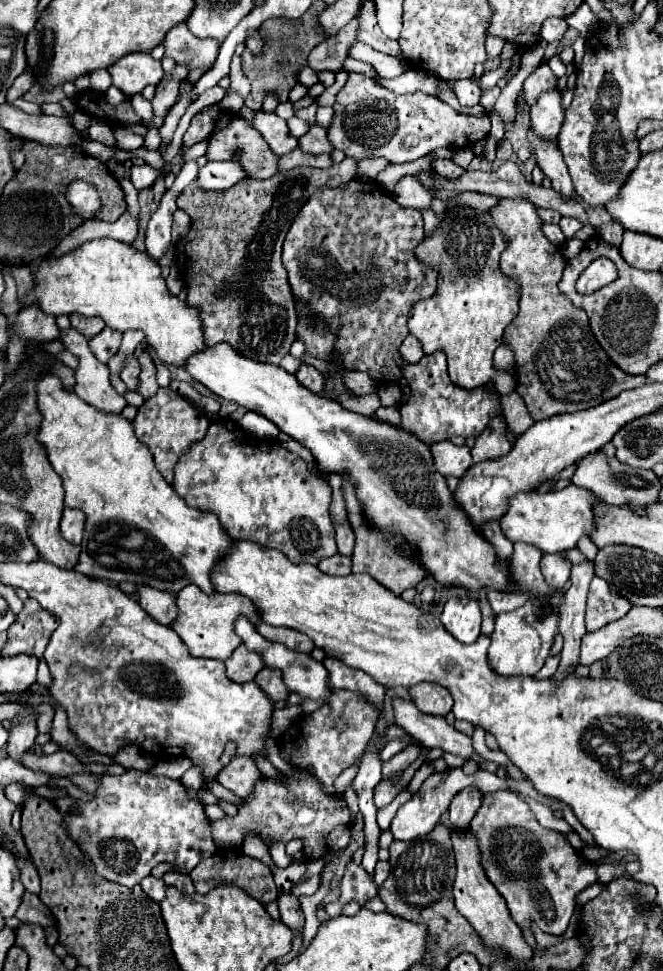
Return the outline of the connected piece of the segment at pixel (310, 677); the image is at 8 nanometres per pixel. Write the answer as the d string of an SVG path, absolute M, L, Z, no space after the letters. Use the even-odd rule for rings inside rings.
M245 615L237 617L237 621L235 621L235 633L241 637L243 645L249 651L255 651L255 653L259 653L263 657L265 667L273 667L273 669L279 669L283 673L283 683L287 685L287 689L291 693L297 693L301 699L325 699L325 701L329 701L333 689L329 687L329 673L325 671L323 663L315 661L307 653L297 653L297 651L291 651L291 649L283 647L281 643L273 643L273 641L261 639L255 623L249 617L245 617Z

